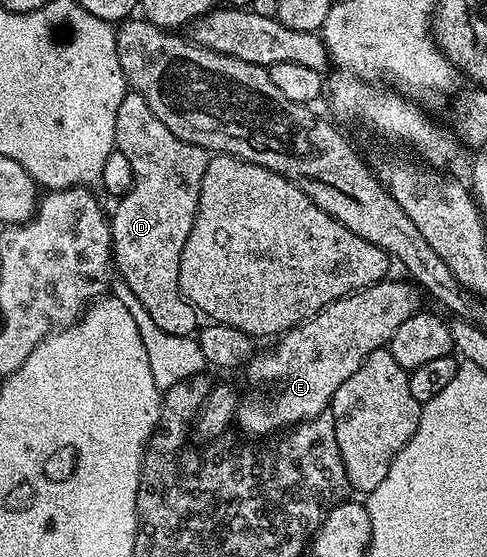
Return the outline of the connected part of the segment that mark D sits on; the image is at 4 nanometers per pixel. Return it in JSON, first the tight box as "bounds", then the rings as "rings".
{"bounds":[109,90,209,336],"rings":[[[134,90],[128,91],[117,110],[115,146],[118,152],[125,154],[125,158],[129,158],[129,167],[133,170],[133,186],[124,196],[118,197],[116,204],[119,205],[116,206],[115,213],[112,211],[109,216],[114,267],[129,290],[137,294],[137,302],[149,310],[149,318],[153,318],[161,330],[178,336],[192,335],[197,328],[197,309],[183,298],[183,291],[179,288],[179,267],[181,250],[185,250],[189,230],[193,230],[199,209],[201,182],[205,178],[209,153],[206,148],[193,146],[177,138],[177,134],[173,134],[173,130],[169,130],[169,126],[165,126],[165,122],[161,122],[153,110],[149,110],[143,95]]]}

